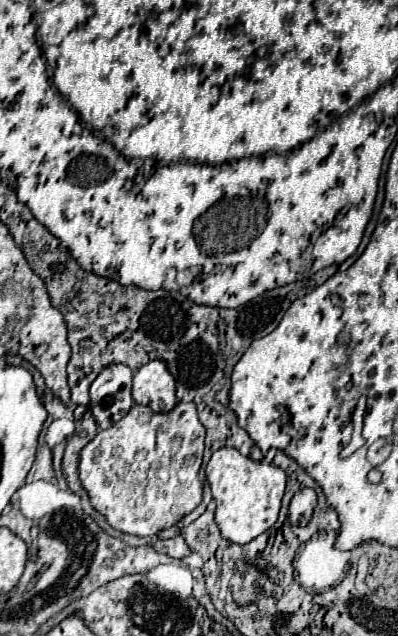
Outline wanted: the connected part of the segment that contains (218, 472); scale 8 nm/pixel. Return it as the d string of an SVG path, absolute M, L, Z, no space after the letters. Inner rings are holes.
M221 447L209 459L205 473L217 503L215 523L227 541L245 545L275 525L287 483L287 475L281 467L243 457L233 447Z

